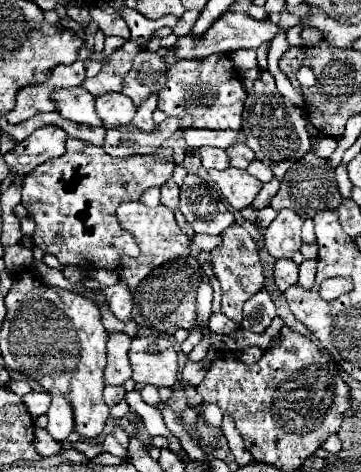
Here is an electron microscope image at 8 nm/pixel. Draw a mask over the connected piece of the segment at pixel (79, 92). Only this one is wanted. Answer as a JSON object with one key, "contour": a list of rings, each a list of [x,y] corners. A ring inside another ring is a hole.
{"contour":[[[69,87],[69,89],[55,89],[51,99],[57,103],[57,111],[61,117],[71,119],[79,125],[93,125],[105,127],[95,113],[95,97],[87,93],[83,87]]]}

